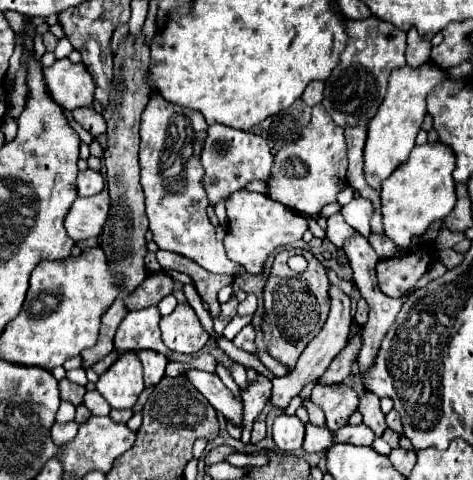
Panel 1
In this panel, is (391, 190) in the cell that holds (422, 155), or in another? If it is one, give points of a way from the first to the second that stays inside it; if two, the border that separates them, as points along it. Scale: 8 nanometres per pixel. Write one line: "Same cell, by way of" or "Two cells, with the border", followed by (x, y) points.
Same cell, by way of (400, 190)

